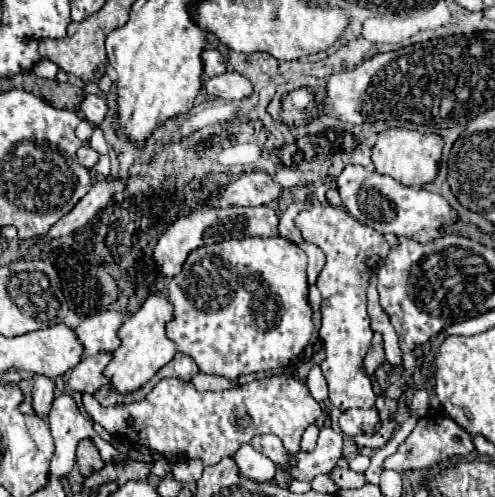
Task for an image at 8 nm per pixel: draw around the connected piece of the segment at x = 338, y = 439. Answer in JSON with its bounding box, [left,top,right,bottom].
[290,427,342,481]

